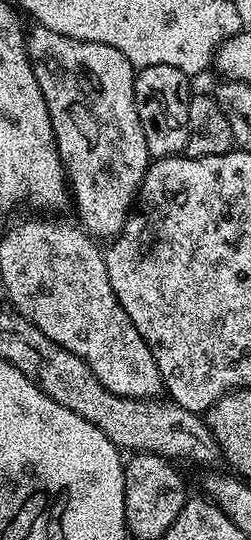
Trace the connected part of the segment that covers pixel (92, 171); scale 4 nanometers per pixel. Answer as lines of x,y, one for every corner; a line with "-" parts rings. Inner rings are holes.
37,24
31,27
26,35
26,55
52,120
58,154
62,158
62,165
66,167
68,186
72,191
72,206
78,209
77,221
91,238
113,240
118,237
132,213
137,192
152,161
144,140
144,128
140,128
140,116
136,112
136,69
124,53
108,44
76,40

